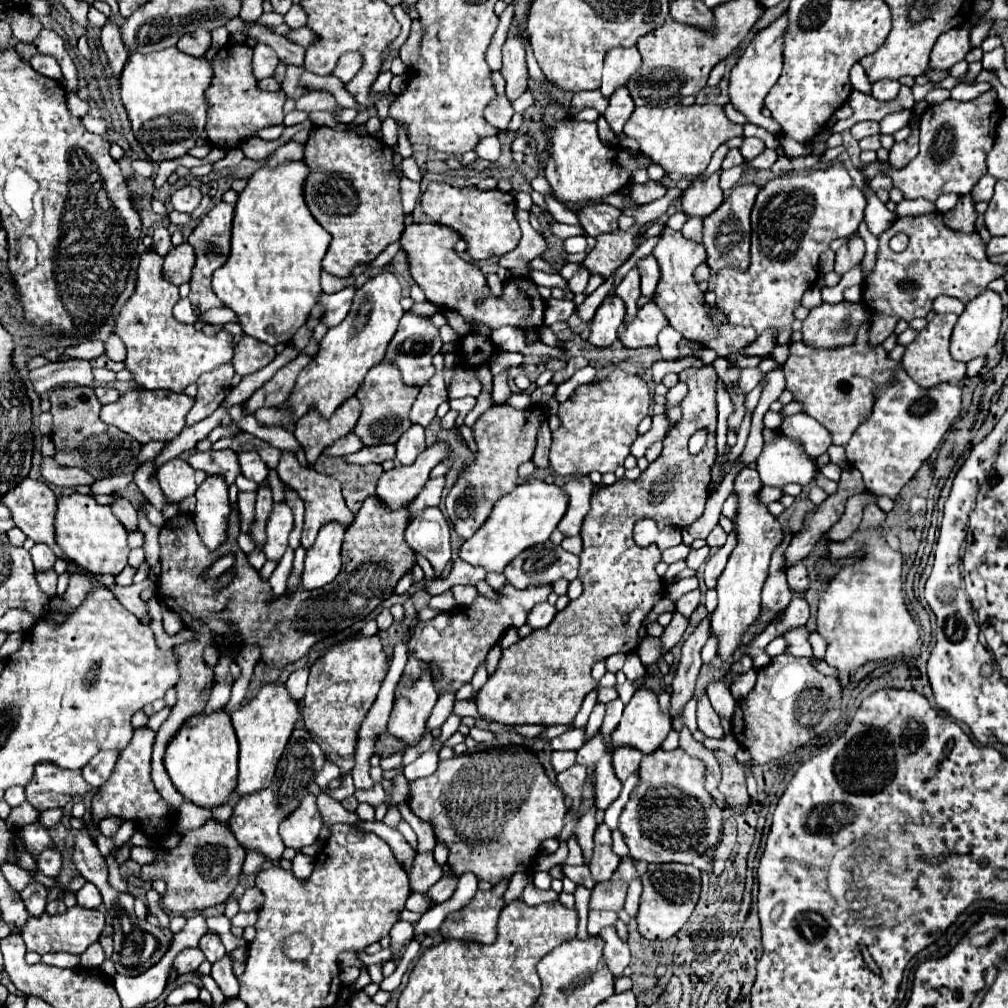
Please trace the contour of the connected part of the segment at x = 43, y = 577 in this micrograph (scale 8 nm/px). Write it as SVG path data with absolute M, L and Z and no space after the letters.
M49 569L49 571L45 571L45 573L37 573L35 571L35 577L37 577L37 583L39 583L39 587L49 595L49 597L55 597L55 589L57 589L57 573L55 573L55 569Z

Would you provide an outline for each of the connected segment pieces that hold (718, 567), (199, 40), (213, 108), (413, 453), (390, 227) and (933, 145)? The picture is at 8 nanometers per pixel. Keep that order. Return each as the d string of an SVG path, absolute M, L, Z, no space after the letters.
M731 531L727 535L727 543L723 547L717 549L715 555L709 557L709 561L705 563L705 585L707 587L715 587L717 585L717 577L723 573L725 569L725 561L729 559L729 553L733 551L733 545L737 543L737 533Z
M199 29L195 33L187 33L185 37L181 37L181 41L177 43L177 49L193 57L203 57L205 51L209 49L209 43L211 43L209 31Z
M227 43L217 51L217 55L209 61L213 65L213 81L209 91L205 91L207 101L207 123L205 133L213 147L221 149L237 149L247 139L255 137L257 131L283 123L283 91L261 91L257 79L251 71L253 49L245 43Z
M413 423L397 441L397 461L401 465L411 465L425 449L425 429L419 423Z
M319 127L305 143L303 161L311 167L311 175L305 181L305 201L313 217L333 237L323 257L323 271L337 277L347 277L355 263L373 261L389 243L397 241L405 229L399 177L393 173L393 151L391 147L369 135L357 135L355 131L339 133L329 127Z
M995 87L971 101L947 99L939 105L929 105L919 119L919 155L901 169L893 169L889 161L877 159L861 167L861 175L865 179L873 179L879 173L885 173L887 177L891 177L893 187L897 187L903 193L903 199L937 201L937 197L943 193L965 195L987 173L987 155L995 143L995 129L1001 117L1003 109L999 105Z

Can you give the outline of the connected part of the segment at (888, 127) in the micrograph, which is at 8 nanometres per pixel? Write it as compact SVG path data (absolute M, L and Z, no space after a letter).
M901 109L901 111L895 111L895 113L889 113L887 117L881 119L881 133L889 133L893 135L895 131L899 131L901 127L909 125L909 119L911 119L913 111L911 109Z

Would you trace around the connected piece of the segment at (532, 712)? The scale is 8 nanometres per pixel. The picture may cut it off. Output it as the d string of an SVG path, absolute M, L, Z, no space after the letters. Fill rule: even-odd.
M713 365L705 367L689 367L679 373L679 379L689 385L689 393L681 401L683 419L675 427L671 427L669 435L663 439L661 455L641 473L637 481L619 479L613 485L599 487L593 491L591 497L591 511L587 513L581 539L583 551L579 555L578 578L583 583L583 595L571 601L563 611L555 615L555 619L545 627L537 629L531 635L523 637L515 645L503 649L499 665L493 675L489 675L487 683L475 695L475 705L481 717L487 721L495 721L501 725L523 725L523 723L539 723L539 725L559 725L571 723L589 691L597 687L595 679L591 677L591 667L595 661L605 659L613 653L631 653L637 647L637 631L641 627L643 617L655 607L655 603L663 597L665 585L661 577L655 573L655 565L661 561L661 551L657 545L639 547L633 541L633 527L639 519L655 519L659 529L667 525L685 525L689 527L703 515L705 501L709 497L709 477L711 465L715 461L715 427L717 427L717 373ZM705 427L709 431L707 445L697 453L691 455L687 451L689 437ZM623 615L629 615L629 621L623 623Z

